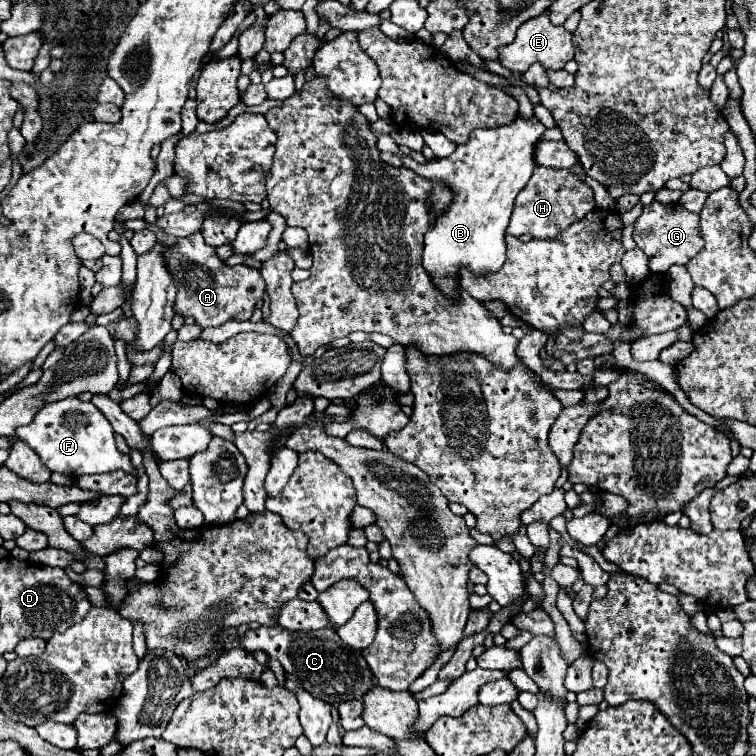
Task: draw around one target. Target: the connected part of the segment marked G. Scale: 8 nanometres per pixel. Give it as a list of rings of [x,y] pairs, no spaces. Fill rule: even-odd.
[[[658,201],[644,207],[642,215],[636,219],[634,241],[636,247],[648,255],[648,267],[652,273],[666,273],[674,263],[686,265],[704,247],[704,239],[700,237],[700,217],[686,211],[680,203],[662,205]]]

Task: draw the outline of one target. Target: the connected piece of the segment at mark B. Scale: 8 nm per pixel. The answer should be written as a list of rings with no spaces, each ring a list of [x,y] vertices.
[[[516,117],[516,121],[512,121],[508,125],[502,125],[502,127],[472,131],[470,141],[464,143],[464,145],[458,145],[452,155],[426,164],[419,164],[409,156],[404,155],[400,151],[398,143],[390,135],[380,135],[378,137],[376,145],[378,145],[380,153],[390,152],[398,155],[404,167],[430,179],[432,183],[438,183],[438,185],[444,185],[444,187],[452,189],[452,193],[454,193],[454,199],[448,205],[448,211],[444,211],[440,217],[436,217],[434,223],[430,225],[430,229],[424,233],[424,253],[422,253],[422,265],[430,273],[432,283],[452,303],[460,303],[460,291],[458,291],[460,269],[468,267],[474,277],[482,277],[482,275],[494,273],[496,269],[500,269],[504,265],[504,261],[506,261],[504,235],[506,235],[506,227],[508,227],[508,221],[510,221],[510,215],[512,215],[514,199],[524,189],[524,185],[528,183],[528,179],[532,175],[532,169],[536,167],[534,159],[532,159],[534,143],[540,141],[544,129],[546,127],[536,117],[530,117],[530,119]]]

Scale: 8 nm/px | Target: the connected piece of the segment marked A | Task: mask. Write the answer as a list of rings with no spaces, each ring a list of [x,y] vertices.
[[[202,233],[176,239],[176,243],[168,245],[168,249],[164,251],[164,259],[168,271],[172,273],[172,279],[178,285],[174,311],[182,317],[194,317],[194,321],[202,329],[220,327],[232,319],[250,319],[256,303],[264,297],[264,279],[260,277],[258,269],[248,265],[228,267],[216,255],[216,247],[206,245]]]

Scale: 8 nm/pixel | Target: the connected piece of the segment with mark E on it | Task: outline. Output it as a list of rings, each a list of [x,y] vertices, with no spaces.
[[[546,13],[534,17],[534,19],[528,19],[524,25],[520,25],[520,29],[516,31],[516,39],[510,43],[510,45],[504,45],[498,49],[500,57],[500,65],[506,67],[510,73],[514,75],[524,75],[524,71],[528,71],[528,67],[532,63],[540,63],[544,65],[546,71],[550,69],[562,69],[572,57],[574,57],[574,45],[572,45],[572,33],[568,33],[562,25],[556,27],[548,21]]]

